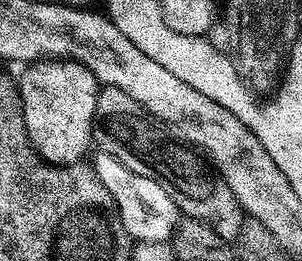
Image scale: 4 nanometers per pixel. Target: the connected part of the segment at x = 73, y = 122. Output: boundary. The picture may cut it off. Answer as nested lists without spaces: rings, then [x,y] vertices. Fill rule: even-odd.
[[[70,60],[34,61],[19,78],[25,131],[41,161],[51,166],[80,163],[93,142],[93,117],[99,83],[83,63]]]

